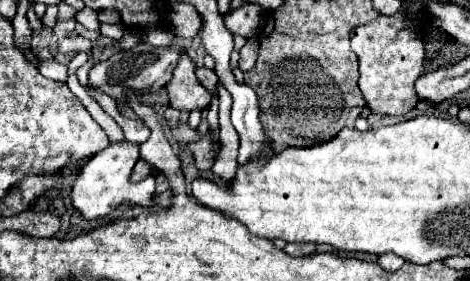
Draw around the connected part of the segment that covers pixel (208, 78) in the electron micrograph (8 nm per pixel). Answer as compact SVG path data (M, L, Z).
M197 68L197 70L195 70L195 74L197 74L197 78L199 78L201 86L205 86L209 92L215 92L215 88L217 88L217 74L215 74L213 70Z

